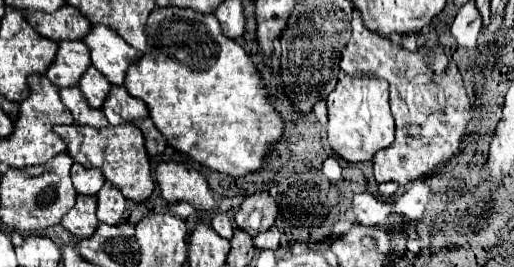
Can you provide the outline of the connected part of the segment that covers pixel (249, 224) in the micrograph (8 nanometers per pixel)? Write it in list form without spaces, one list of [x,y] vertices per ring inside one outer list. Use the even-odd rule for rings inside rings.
[[[259,191],[249,195],[239,211],[235,213],[235,223],[237,227],[245,229],[249,235],[257,235],[261,231],[267,231],[275,219],[277,219],[277,203],[267,191]]]

